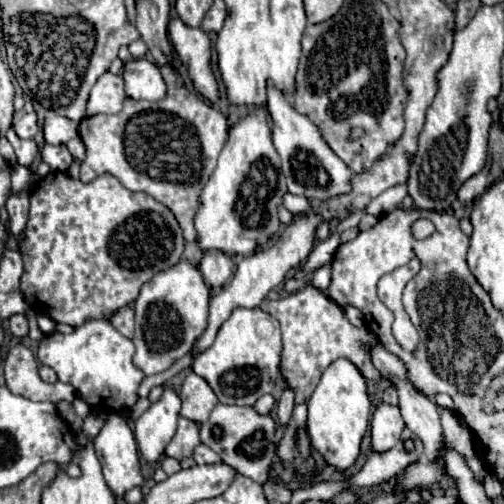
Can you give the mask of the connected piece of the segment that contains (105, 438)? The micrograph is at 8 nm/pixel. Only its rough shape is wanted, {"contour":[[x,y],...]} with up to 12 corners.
{"contour":[[109,414],[93,438],[105,482],[117,496],[143,484],[135,436]]}

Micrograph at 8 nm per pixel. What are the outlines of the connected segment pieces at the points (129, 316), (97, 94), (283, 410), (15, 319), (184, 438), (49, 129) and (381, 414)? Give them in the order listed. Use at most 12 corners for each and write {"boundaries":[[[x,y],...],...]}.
{"boundaries":[[[123,306],[111,316],[111,324],[133,338],[135,310]],[[105,72],[93,86],[85,116],[117,114],[123,78]],[[283,390],[277,404],[277,418],[281,424],[289,422],[293,412],[293,392]],[[25,314],[11,316],[13,336],[25,338],[29,334],[29,322]],[[181,416],[165,454],[183,460],[199,444],[199,426]],[[59,114],[43,122],[47,144],[63,146],[79,136],[79,122]],[[379,404],[371,418],[373,450],[397,444],[405,428],[399,406]]]}

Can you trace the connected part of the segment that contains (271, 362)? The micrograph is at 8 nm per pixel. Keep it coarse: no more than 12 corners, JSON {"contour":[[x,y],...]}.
{"contour":[[237,308],[195,358],[221,404],[275,388],[281,330]]}

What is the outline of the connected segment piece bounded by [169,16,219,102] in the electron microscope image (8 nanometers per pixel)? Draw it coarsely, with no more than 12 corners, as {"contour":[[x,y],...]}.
{"contour":[[179,16],[169,40],[195,88],[217,100],[211,40]]}

